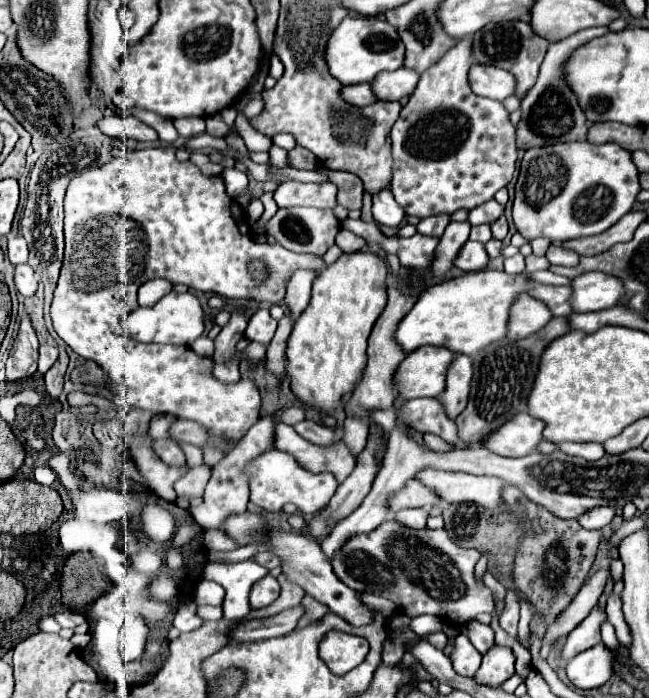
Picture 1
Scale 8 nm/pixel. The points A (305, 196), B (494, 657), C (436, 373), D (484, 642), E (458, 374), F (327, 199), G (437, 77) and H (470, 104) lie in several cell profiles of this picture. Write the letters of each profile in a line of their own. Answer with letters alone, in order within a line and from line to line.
A F
B
C
D
E
G H

